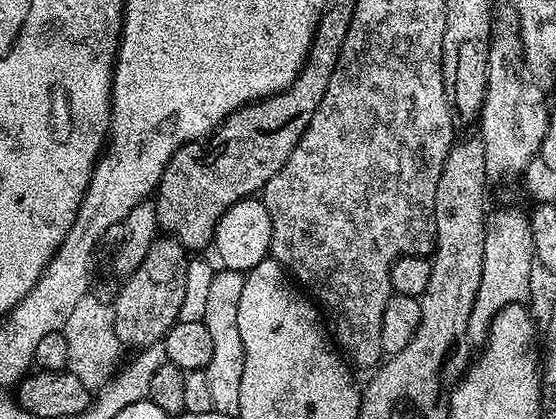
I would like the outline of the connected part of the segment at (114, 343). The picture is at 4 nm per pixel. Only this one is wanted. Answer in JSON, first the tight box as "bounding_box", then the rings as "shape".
{"bounding_box":[62,292,123,392],"shape":[[[88,292],[78,301],[70,317],[64,323],[62,332],[67,341],[67,370],[87,386],[89,391],[96,392],[113,374],[115,374],[123,345],[115,332],[114,310],[110,303],[105,303]]]}

